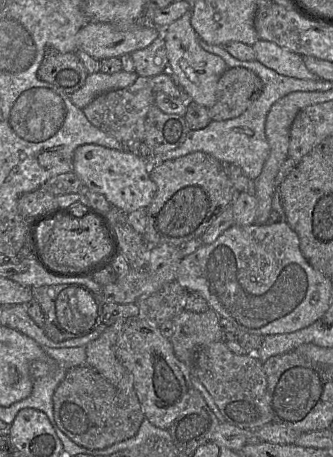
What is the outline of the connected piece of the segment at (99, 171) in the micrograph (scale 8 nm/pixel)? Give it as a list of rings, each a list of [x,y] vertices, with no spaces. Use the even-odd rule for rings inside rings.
[[[100,145],[79,146],[73,155],[73,171],[85,188],[103,195],[108,202],[126,214],[146,209],[157,191],[150,179],[150,165],[136,152],[118,151]]]

